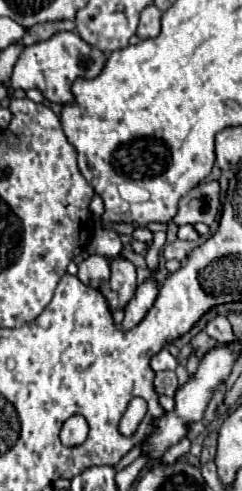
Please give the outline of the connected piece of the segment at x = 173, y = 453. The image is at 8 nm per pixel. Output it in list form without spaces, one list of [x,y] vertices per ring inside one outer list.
[[[186,436],[178,444],[170,447],[164,453],[160,461],[163,465],[167,464],[171,465],[174,462],[176,462],[176,460],[178,460],[179,458],[184,457],[189,452],[190,448],[191,448],[191,441]]]

